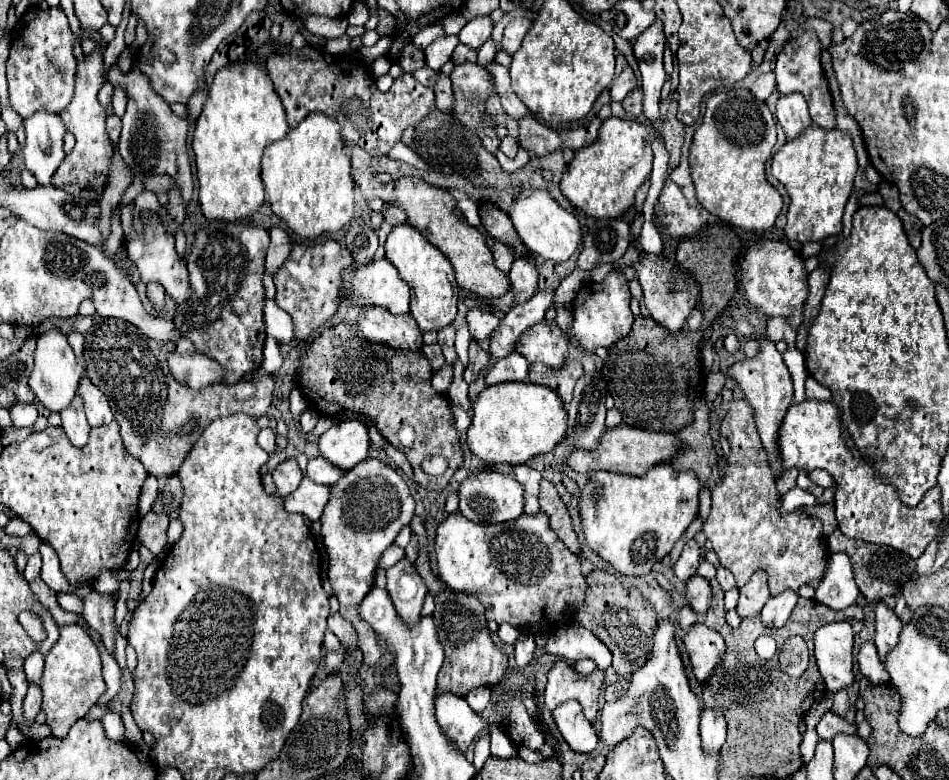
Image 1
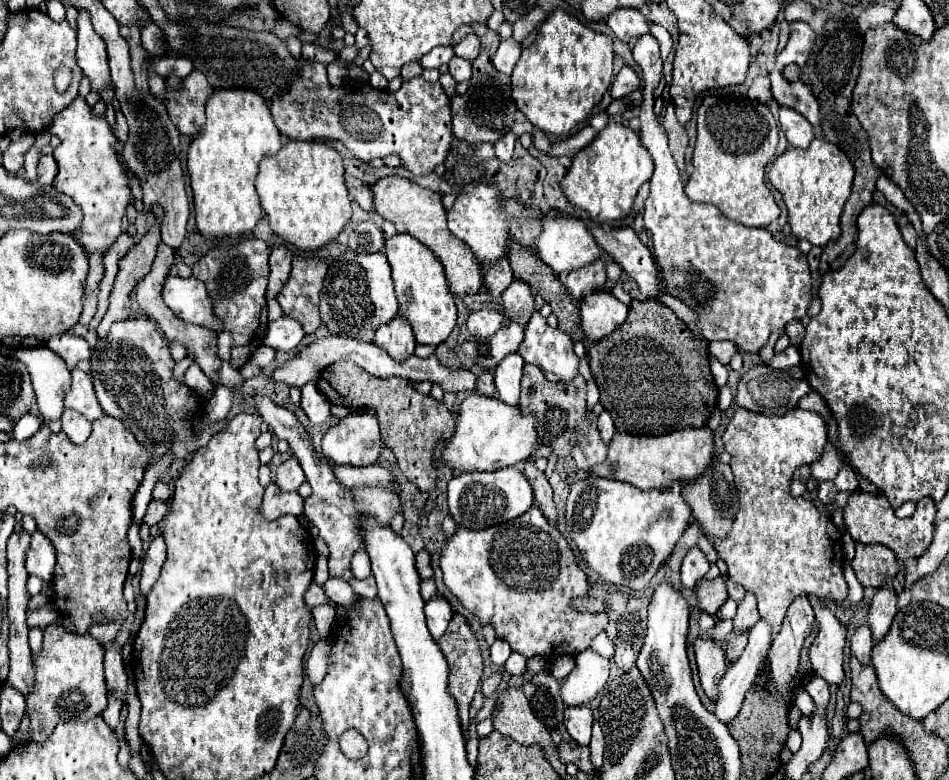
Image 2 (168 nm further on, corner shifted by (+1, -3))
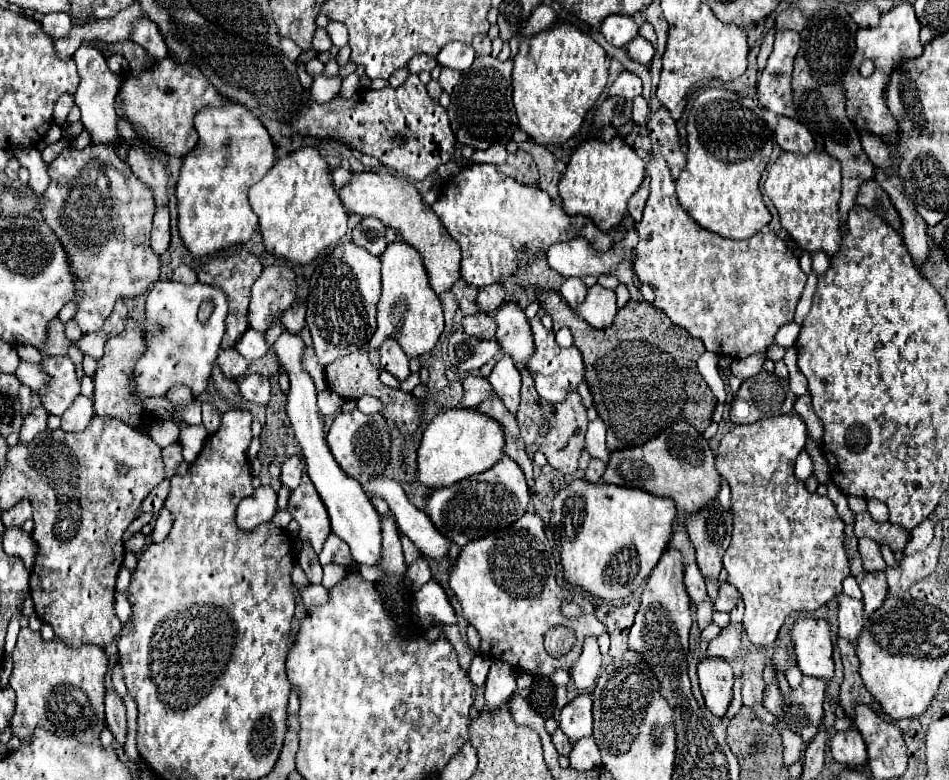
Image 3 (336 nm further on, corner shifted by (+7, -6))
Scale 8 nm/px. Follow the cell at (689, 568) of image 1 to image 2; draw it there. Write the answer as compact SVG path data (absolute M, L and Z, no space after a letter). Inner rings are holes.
M694 546L694 548L686 554L686 558L684 558L684 562L682 562L682 568L680 568L682 584L684 584L686 588L694 590L696 584L698 584L698 580L708 572L708 568L710 568L710 564L708 564L706 556L702 554L702 550L700 550L698 546Z

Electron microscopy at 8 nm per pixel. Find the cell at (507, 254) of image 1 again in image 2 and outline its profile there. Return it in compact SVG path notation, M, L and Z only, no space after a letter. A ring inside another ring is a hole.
M500 258L492 264L486 264L484 268L484 284L486 284L486 290L492 294L492 298L500 298L502 292L510 286L510 282L514 280L512 276L512 268L508 264L506 258Z

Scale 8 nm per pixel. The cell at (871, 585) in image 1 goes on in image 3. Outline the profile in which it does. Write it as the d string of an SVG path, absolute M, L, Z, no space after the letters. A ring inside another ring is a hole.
M862 537L862 539L858 541L858 551L860 551L860 557L862 557L864 573L886 571L886 563L884 563L882 553L880 553L880 543L876 543L874 539Z

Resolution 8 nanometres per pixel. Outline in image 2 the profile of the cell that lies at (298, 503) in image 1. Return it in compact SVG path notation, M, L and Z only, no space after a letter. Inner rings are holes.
M275 483L266 486L264 500L262 500L262 516L266 520L276 520L280 516L292 514L292 516L302 516L302 496L298 492L286 492L280 490Z

